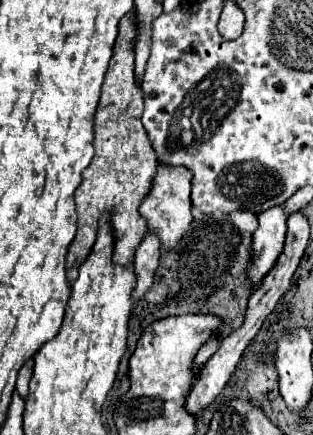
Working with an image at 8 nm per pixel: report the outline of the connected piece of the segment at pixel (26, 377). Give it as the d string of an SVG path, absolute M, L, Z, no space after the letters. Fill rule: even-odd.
M30 358L24 366L22 366L22 370L20 370L20 374L18 374L18 382L16 382L16 390L20 392L20 396L28 396L28 384L30 384L30 378L32 378L32 368L34 368L34 360Z

